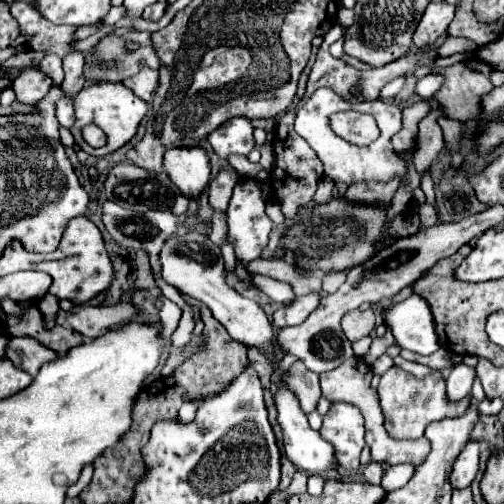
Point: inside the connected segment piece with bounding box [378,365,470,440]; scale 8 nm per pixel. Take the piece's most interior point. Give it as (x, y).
(409, 404)

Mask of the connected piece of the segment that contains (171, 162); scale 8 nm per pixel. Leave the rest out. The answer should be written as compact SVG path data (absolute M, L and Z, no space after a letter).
M198 145L168 149L164 155L164 169L186 197L194 197L210 181L210 157Z

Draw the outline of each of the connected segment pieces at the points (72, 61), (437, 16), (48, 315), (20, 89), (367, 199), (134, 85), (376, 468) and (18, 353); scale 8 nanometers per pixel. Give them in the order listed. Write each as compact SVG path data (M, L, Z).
M68 53L68 57L62 59L62 67L64 67L64 83L62 89L68 97L76 95L82 87L84 87L84 79L82 79L82 69L84 69L84 55L82 53Z
M446 1L430 3L416 27L414 33L414 45L418 49L428 49L436 41L440 41L442 35L446 35L450 21L454 19L454 7Z
M46 293L46 297L42 297L42 299L38 301L38 309L42 311L48 329L54 327L54 315L56 315L56 311L58 311L58 301L60 301L60 299L58 299L58 297L52 297L50 293Z
M36 65L22 69L22 73L12 83L12 89L16 91L16 99L26 105L36 105L38 99L42 99L50 87L52 87L52 79Z
M398 177L388 181L388 183L362 181L362 183L350 185L344 197L350 199L350 201L356 201L356 203L390 203L398 185L400 185Z
M140 63L140 71L138 71L136 75L132 75L132 77L124 79L122 83L124 83L128 89L132 89L140 99L150 101L152 91L154 91L156 85L158 85L158 71L154 71L154 69L150 69L148 65Z
M370 461L366 467L364 467L364 477L366 477L366 481L368 483L372 483L372 485L380 485L380 477L382 477L382 465L380 463L374 463L374 461Z
M10 337L8 345L6 345L6 357L16 367L20 367L26 373L30 373L32 377L36 377L40 367L48 361L54 361L58 355L32 337Z

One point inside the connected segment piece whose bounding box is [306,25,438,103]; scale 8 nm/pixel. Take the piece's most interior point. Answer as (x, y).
(355, 86)

